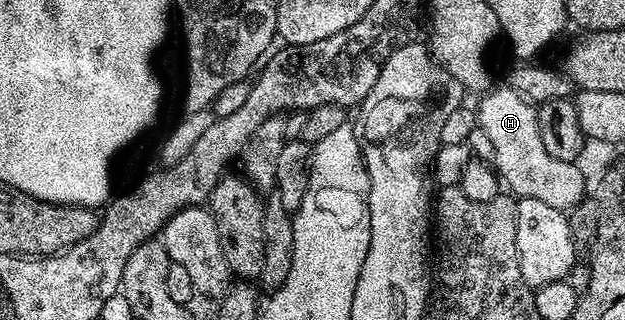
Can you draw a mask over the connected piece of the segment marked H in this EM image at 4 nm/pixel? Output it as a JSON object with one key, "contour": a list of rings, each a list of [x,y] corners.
{"contour":[[[506,84],[487,90],[478,100],[477,126],[489,136],[489,154],[495,157],[493,169],[502,185],[516,199],[541,200],[541,204],[549,204],[549,208],[564,212],[570,212],[578,202],[583,201],[588,190],[582,172],[575,162],[557,160],[557,156],[549,156],[549,152],[545,152],[541,144],[539,116],[532,103],[513,93]]]}

